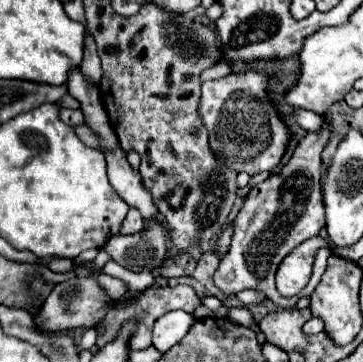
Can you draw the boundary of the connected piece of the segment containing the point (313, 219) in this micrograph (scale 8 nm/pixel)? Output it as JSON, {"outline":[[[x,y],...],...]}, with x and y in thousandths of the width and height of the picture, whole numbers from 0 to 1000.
{"outline":[[[901,343],[890,348],[884,365],[851,365],[813,409],[796,453],[785,453],[763,486],[747,486],[730,503],[713,503],[702,519],[691,519],[664,580],[647,597],[636,685],[587,757],[587,779],[614,812],[636,818],[664,801],[713,801],[730,807],[741,829],[752,829],[763,845],[807,851],[829,818],[851,818],[868,801],[895,751],[901,713],[912,707],[906,685],[884,685],[873,696],[857,773],[818,818],[785,823],[763,807],[758,751],[774,718],[807,685],[818,685],[829,669],[862,652],[879,652],[884,630],[895,624],[895,580],[884,564],[884,486],[890,486],[884,420],[901,387],[906,387]]]}

